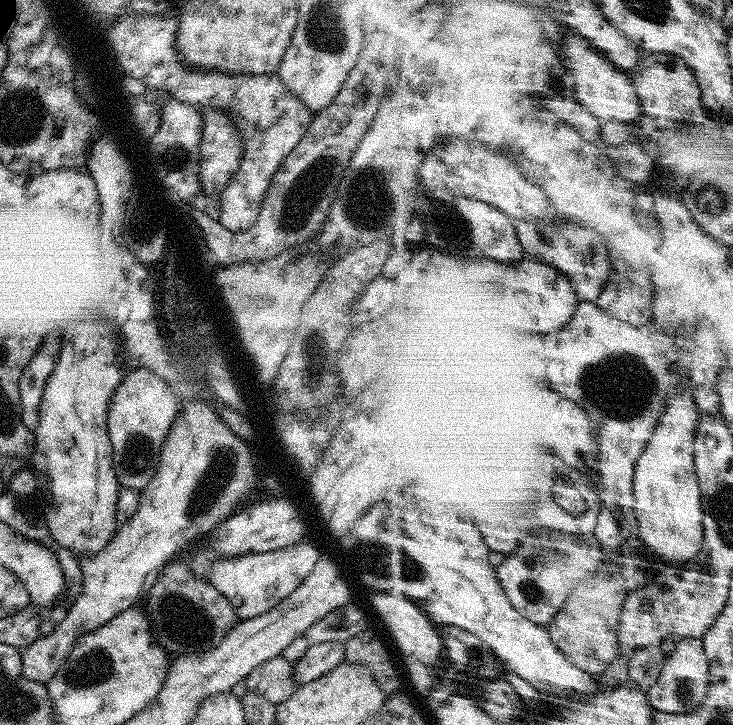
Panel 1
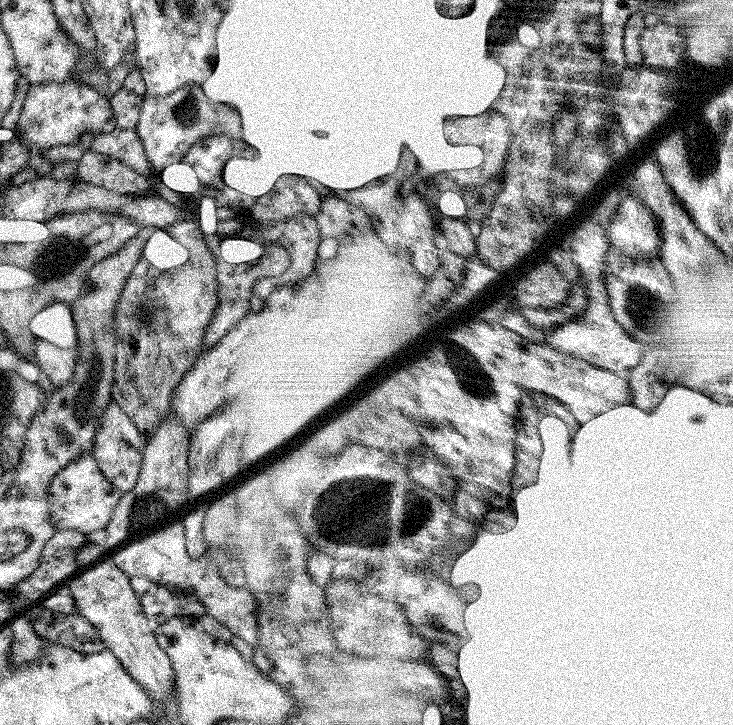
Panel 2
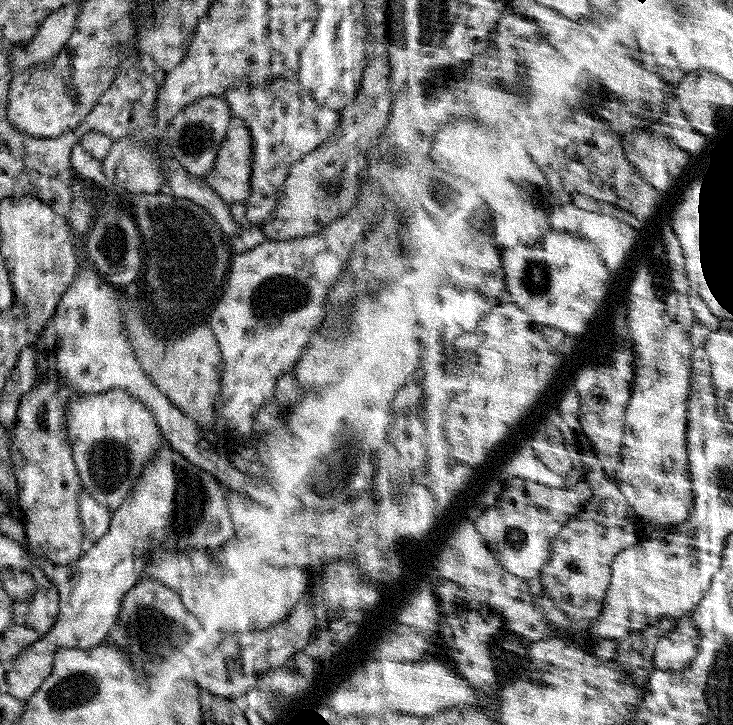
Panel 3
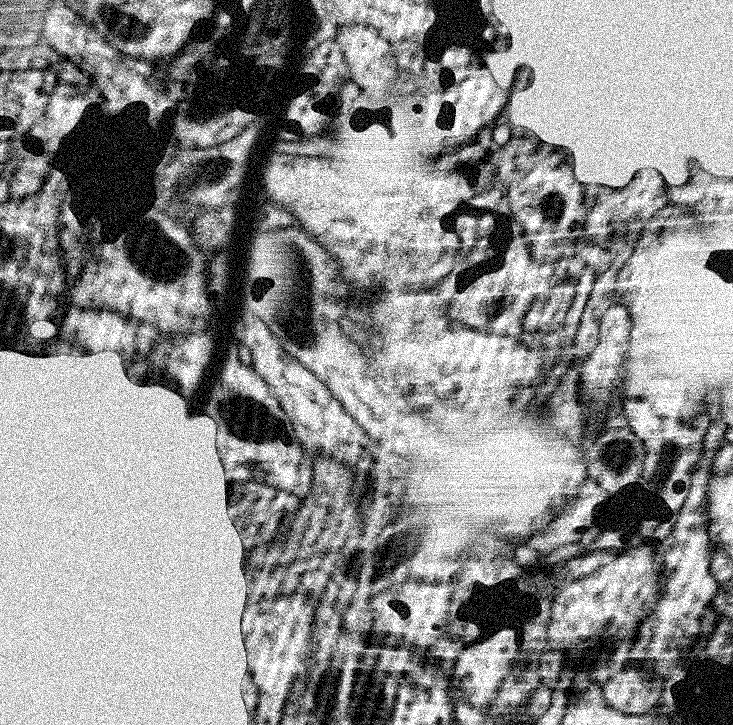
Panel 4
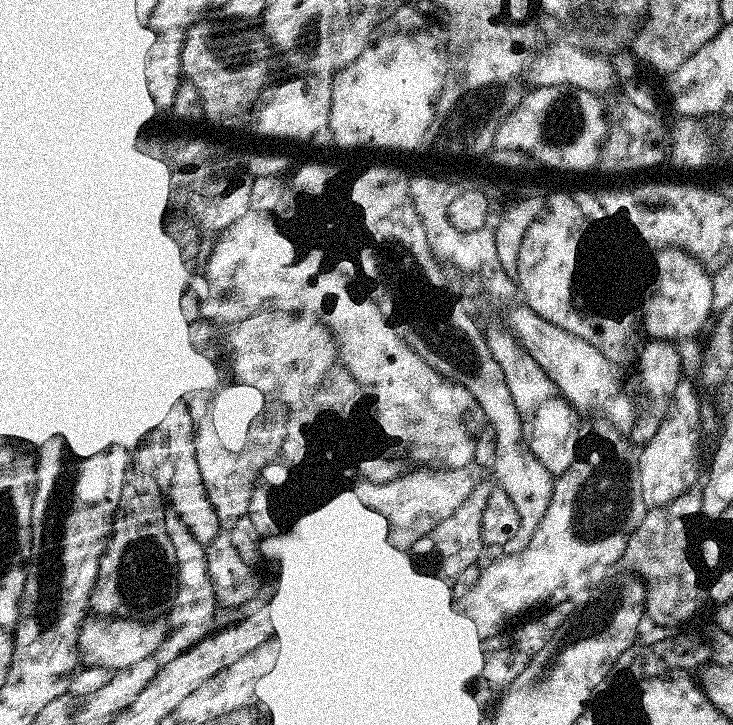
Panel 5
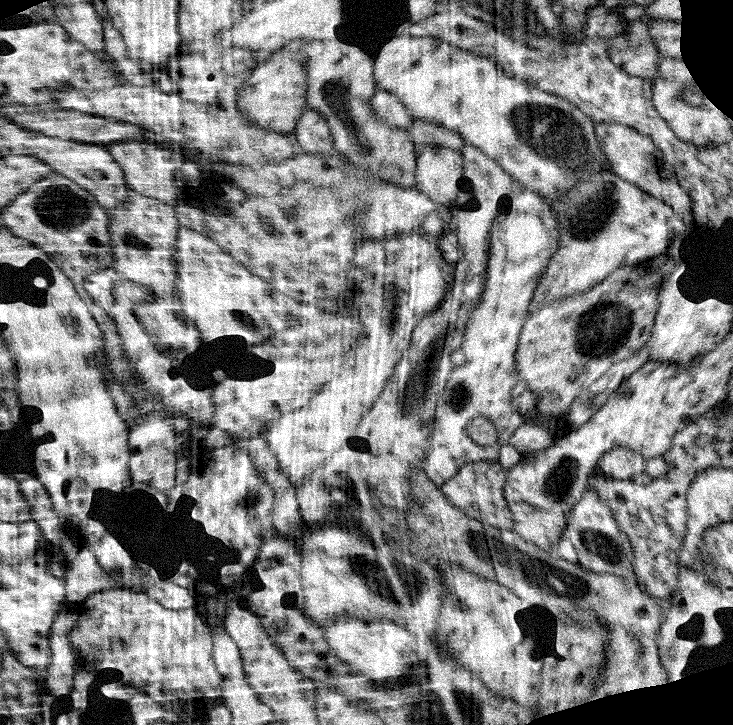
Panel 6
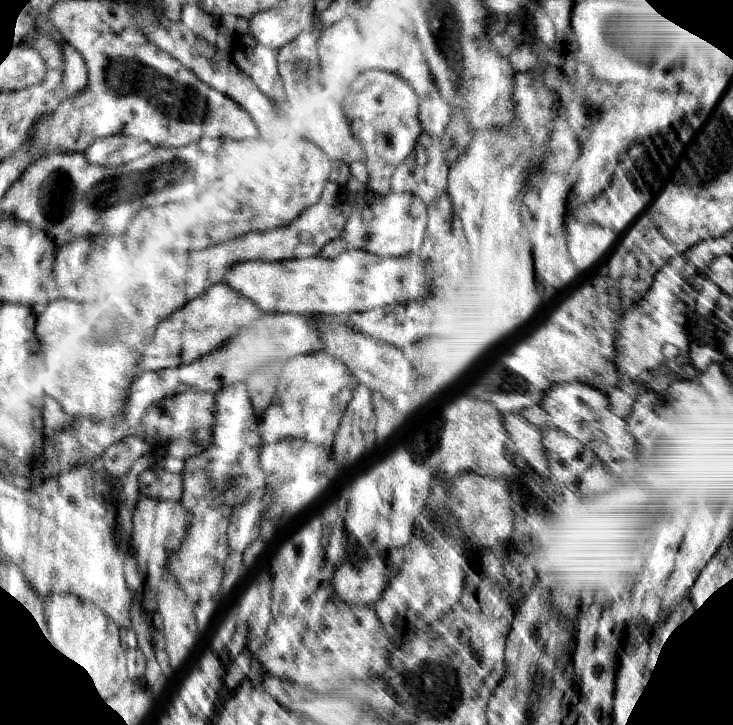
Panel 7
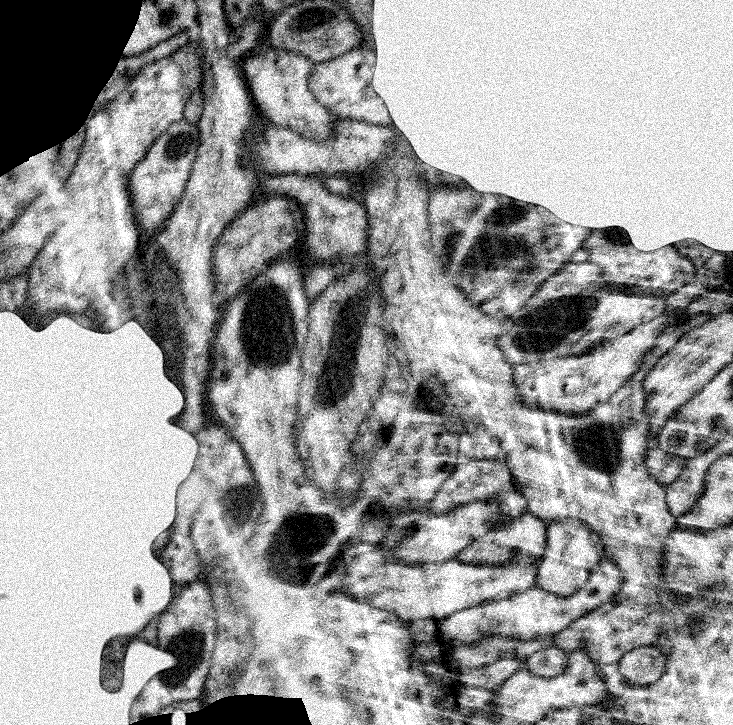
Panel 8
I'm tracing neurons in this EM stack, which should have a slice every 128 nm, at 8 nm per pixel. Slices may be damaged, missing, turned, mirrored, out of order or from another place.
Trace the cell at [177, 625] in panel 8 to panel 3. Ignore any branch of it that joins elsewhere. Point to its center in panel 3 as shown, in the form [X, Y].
[332, 61]

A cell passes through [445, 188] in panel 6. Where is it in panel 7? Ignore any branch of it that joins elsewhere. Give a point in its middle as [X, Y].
[178, 426]

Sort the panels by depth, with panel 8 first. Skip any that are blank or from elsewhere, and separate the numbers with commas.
8, 1, 3, 4, 6, 5, 2, 7

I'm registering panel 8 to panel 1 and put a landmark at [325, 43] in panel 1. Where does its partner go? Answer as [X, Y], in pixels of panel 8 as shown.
[188, 637]

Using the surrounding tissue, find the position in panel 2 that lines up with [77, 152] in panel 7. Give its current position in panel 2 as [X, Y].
[45, 393]

